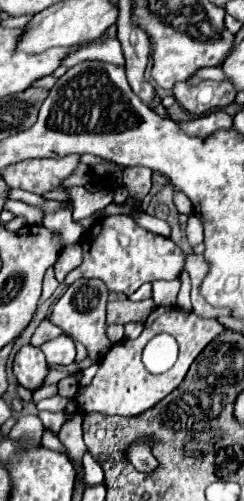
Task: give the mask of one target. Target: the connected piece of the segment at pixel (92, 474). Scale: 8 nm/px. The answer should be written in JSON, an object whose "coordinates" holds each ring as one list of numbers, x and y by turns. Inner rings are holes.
{"coordinates":[[88,451,83,455,82,464,84,468,84,483,88,483,88,485,104,483,102,467,92,459,92,455]]}

